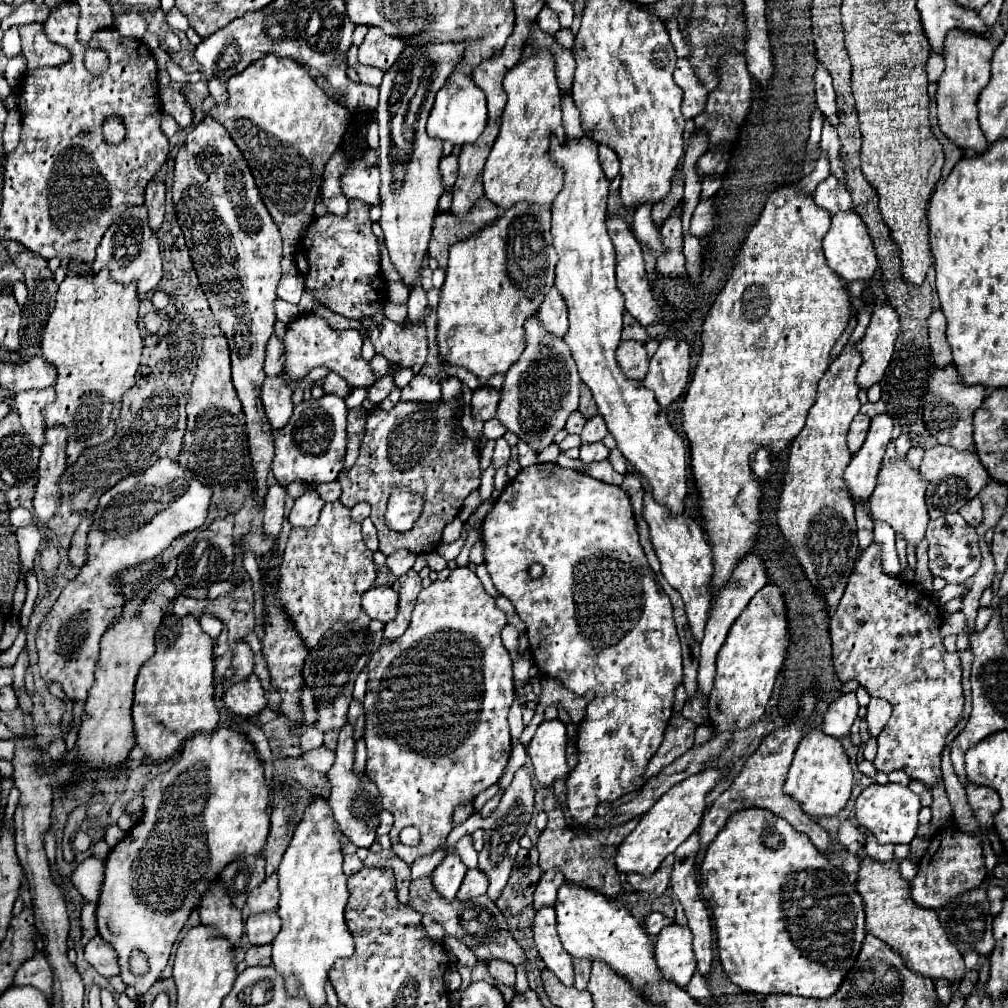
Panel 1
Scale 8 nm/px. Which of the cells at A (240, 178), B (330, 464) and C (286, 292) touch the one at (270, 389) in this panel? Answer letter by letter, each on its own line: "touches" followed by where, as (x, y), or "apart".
A: touches (263, 406)
B: touches (287, 421)
C: apart

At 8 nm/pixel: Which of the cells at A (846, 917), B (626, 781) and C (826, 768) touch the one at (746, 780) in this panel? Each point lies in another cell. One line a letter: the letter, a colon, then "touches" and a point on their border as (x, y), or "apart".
A: touches (775, 816)
B: apart
C: touches (785, 781)

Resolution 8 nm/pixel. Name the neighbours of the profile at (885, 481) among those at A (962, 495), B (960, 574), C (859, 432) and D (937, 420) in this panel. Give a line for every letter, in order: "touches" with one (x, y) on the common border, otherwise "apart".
A: touches (925, 494)
B: touches (925, 529)
C: apart
D: apart

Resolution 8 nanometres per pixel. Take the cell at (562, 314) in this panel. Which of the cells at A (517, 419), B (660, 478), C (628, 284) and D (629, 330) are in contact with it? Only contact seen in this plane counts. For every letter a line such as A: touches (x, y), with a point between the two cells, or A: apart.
A: touches (546, 328)
B: touches (567, 308)
C: apart
D: apart

